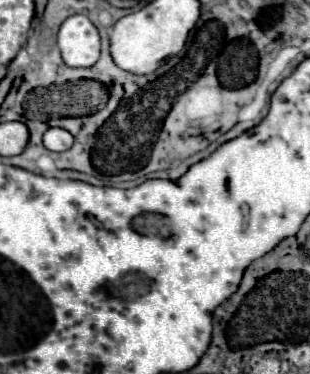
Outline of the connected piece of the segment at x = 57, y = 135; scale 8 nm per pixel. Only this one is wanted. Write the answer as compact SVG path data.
M49 129L45 135L43 135L43 145L49 149L49 151L67 151L71 149L73 145L73 137L71 133L67 133L65 129Z

